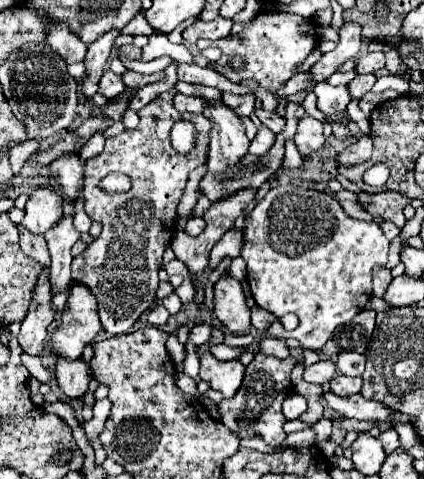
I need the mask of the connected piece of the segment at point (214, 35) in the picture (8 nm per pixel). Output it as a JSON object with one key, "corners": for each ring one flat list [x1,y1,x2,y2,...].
{"corners":[[214,18,212,22,204,22,204,20,198,20,196,24,192,24,190,28,186,28,182,32,182,38,188,40,188,42,196,42,198,38,206,38,206,40,218,40,218,38,224,38,228,36,232,28,232,20,228,18]]}

